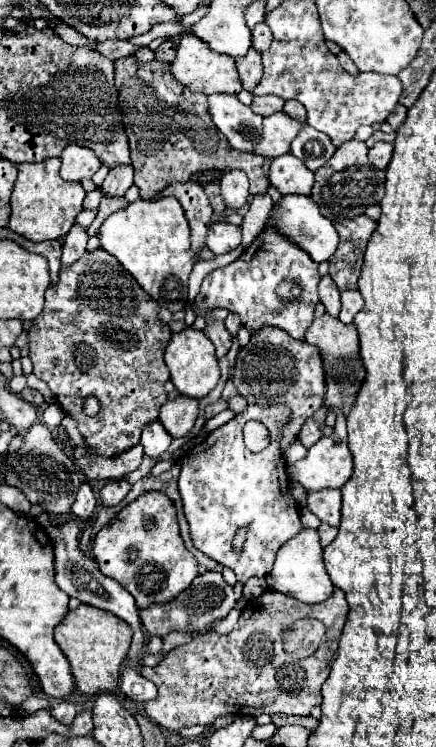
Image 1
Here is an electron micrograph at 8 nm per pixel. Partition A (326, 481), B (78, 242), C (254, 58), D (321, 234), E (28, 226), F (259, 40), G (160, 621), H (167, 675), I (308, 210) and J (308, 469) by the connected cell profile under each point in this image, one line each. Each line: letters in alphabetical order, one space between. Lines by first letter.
A J
B
C
D I
E
F
G
H

